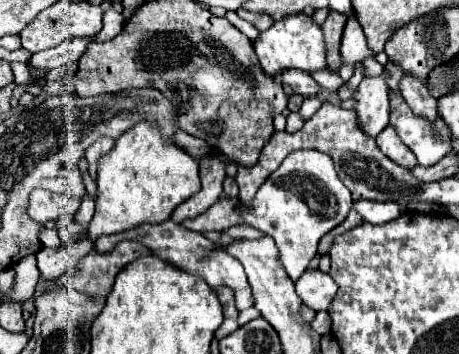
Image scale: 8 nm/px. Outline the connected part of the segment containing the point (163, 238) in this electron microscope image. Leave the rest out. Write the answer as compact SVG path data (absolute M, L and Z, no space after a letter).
M166 220L162 224L144 224L144 226L138 226L136 230L128 230L128 232L120 232L120 234L112 234L112 236L100 236L96 240L96 248L98 250L110 250L114 248L118 242L122 240L136 240L140 244L144 244L146 248L150 248L154 252L154 256L162 258L162 260L168 260L176 266L182 266L186 268L190 274L196 274L196 276L202 276L208 286L216 288L220 284L226 284L234 290L234 300L236 300L236 308L238 310L246 310L250 306L254 306L254 298L252 298L252 290L248 286L248 280L246 280L246 272L242 268L242 264L230 256L228 252L224 250L216 250L212 246L212 242L208 238L204 238L200 232L192 232L188 228L184 228L182 224L176 224L172 220Z

